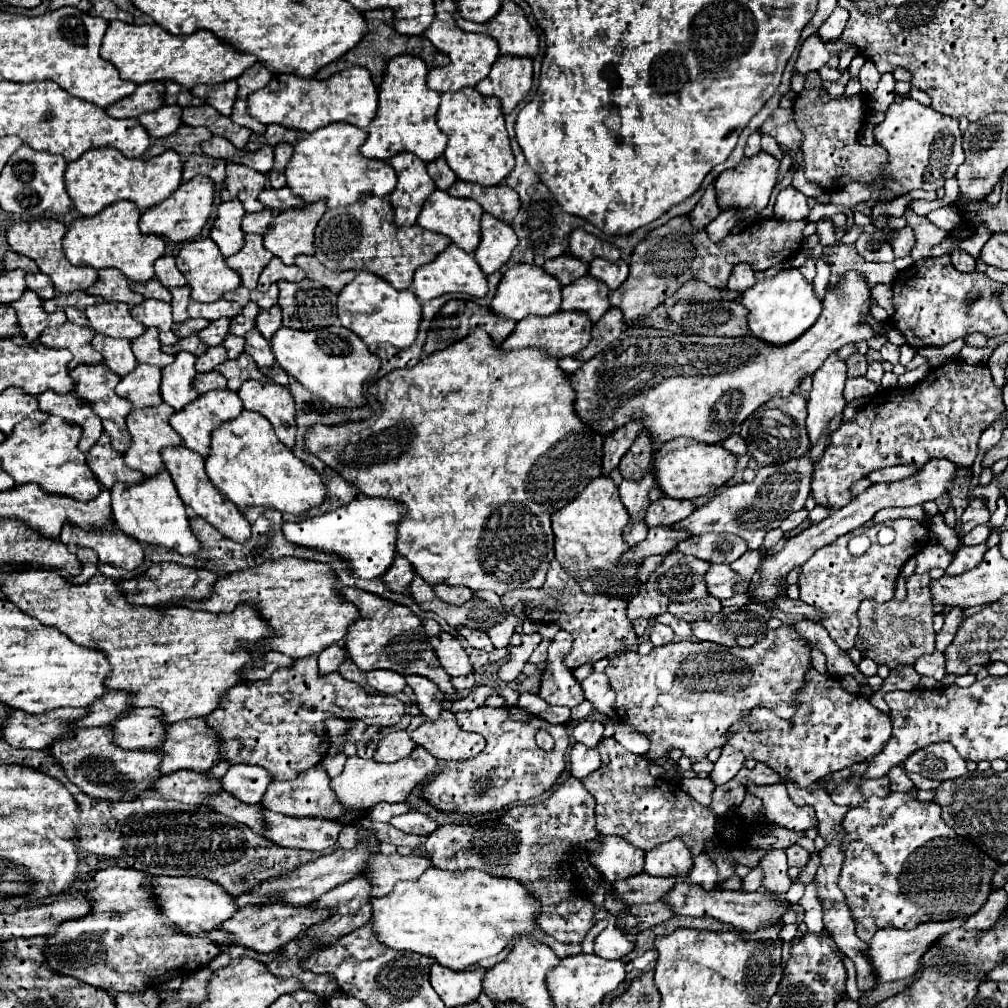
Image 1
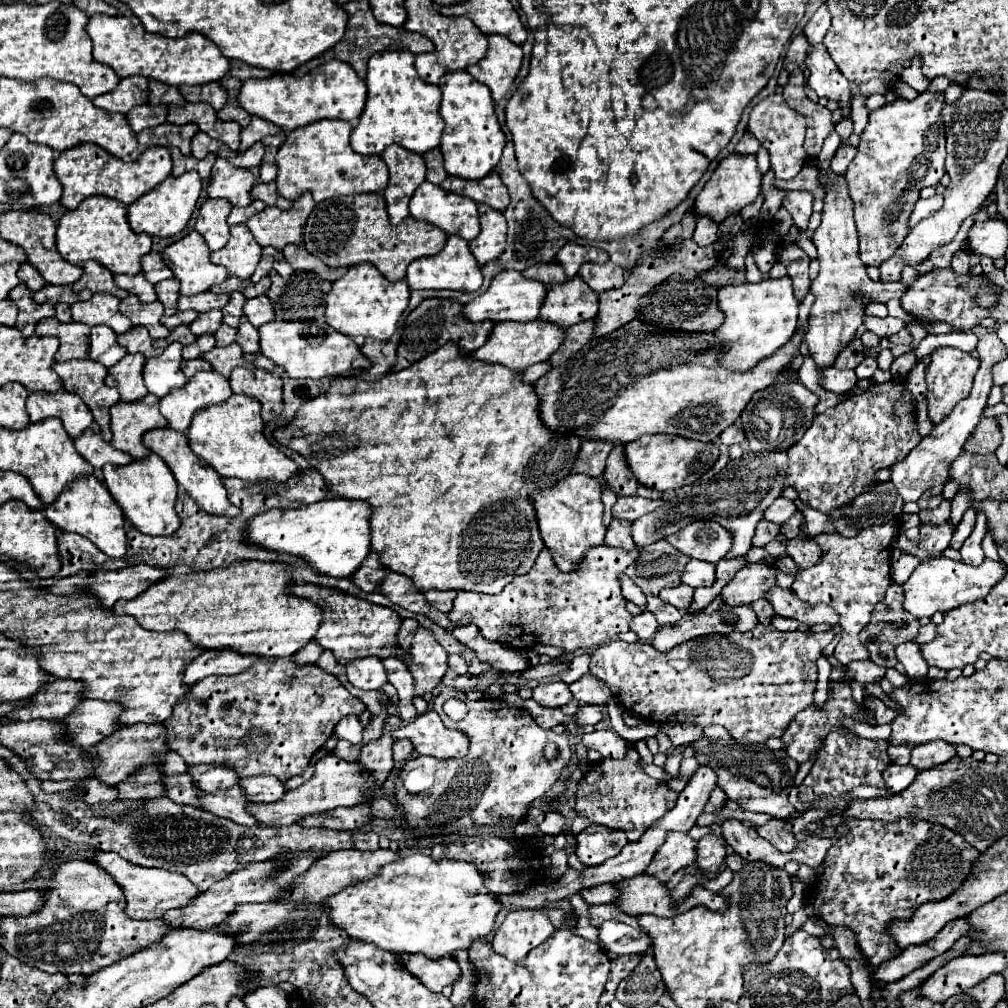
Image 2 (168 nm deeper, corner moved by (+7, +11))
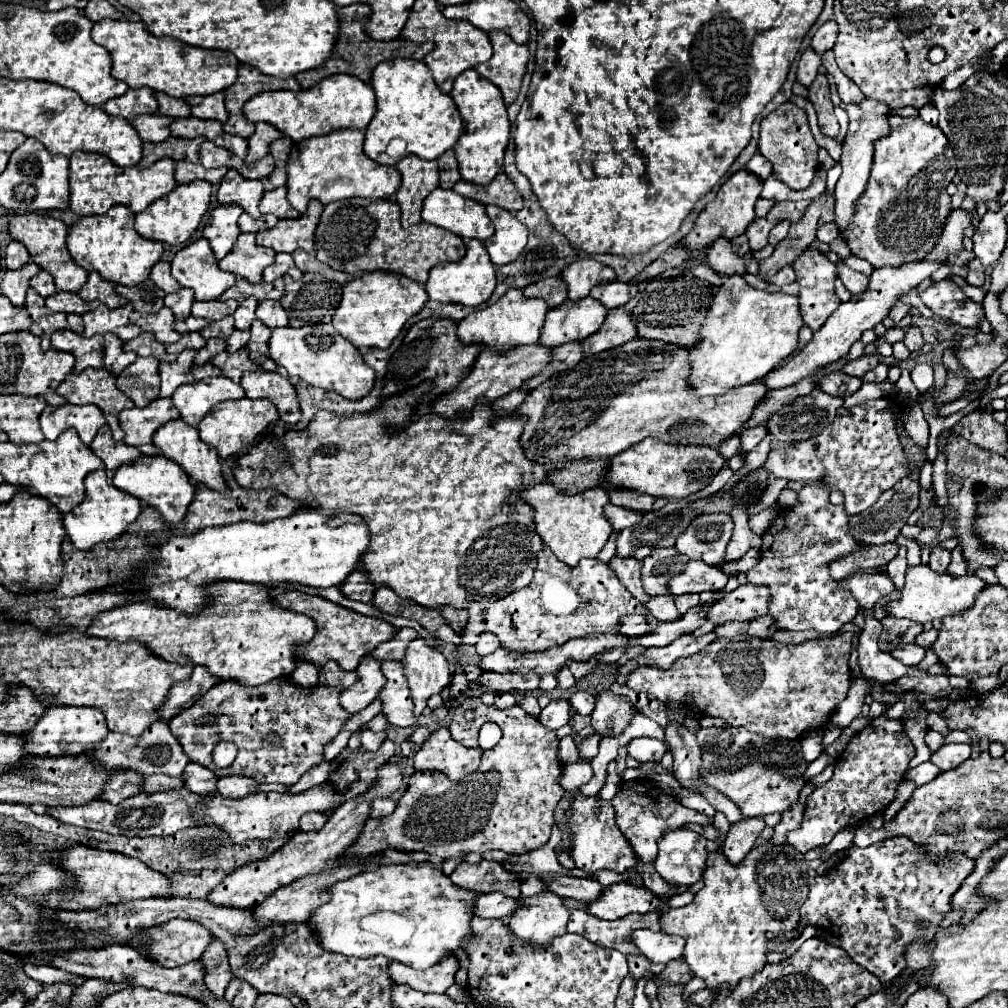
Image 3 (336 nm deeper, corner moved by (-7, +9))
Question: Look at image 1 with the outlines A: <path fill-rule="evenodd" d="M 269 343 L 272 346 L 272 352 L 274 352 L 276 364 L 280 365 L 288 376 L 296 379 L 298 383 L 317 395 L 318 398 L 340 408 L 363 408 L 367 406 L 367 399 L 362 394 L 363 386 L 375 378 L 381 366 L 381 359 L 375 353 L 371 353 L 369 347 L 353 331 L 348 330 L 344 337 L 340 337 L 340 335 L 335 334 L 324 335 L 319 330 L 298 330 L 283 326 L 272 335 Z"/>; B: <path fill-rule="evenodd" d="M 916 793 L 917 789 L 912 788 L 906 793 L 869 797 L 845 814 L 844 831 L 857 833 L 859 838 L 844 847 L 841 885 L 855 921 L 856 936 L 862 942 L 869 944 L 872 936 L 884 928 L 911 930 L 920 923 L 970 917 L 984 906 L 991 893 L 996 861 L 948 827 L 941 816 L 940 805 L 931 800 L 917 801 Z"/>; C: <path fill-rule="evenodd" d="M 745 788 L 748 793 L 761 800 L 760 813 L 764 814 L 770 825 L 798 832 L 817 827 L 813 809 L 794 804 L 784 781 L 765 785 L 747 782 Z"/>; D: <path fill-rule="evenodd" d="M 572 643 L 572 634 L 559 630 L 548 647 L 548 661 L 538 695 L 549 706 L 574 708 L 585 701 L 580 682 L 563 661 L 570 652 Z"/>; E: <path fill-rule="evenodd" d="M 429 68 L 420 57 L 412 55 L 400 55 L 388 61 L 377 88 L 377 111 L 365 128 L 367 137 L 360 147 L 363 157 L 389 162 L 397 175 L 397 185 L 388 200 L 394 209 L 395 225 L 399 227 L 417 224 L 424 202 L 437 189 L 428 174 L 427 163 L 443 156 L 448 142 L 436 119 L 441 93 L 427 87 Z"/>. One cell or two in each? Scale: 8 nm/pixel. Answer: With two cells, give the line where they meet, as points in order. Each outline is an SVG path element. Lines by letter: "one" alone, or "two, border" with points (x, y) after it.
A: one
B: one
C: one
D: one
E: two, border (389, 161), (397, 152), (406, 150), (412, 152), (426, 163)

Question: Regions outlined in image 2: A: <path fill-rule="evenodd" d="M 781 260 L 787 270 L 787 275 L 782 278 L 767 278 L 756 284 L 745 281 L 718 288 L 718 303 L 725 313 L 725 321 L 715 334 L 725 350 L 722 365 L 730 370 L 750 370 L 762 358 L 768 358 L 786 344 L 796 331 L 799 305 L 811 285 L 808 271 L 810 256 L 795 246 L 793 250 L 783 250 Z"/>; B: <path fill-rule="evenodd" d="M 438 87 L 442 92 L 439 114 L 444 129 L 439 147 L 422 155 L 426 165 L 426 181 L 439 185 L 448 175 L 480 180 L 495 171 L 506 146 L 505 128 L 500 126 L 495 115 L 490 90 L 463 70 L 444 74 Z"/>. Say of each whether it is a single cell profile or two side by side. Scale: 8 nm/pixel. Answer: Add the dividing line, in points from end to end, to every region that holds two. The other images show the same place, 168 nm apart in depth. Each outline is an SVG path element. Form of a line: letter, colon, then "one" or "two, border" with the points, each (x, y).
A: two, border (788, 274), (795, 296), (800, 301)
B: two, border (438, 148), (442, 156), (444, 170), (448, 174)

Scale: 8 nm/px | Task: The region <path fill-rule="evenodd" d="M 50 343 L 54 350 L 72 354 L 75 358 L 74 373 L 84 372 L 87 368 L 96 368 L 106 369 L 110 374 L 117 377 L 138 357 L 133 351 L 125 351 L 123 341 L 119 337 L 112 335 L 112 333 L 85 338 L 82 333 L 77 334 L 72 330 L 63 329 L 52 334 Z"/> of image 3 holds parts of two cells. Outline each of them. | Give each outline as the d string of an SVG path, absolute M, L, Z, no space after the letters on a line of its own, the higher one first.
M68 329L54 332L50 338L54 350L69 352L75 358L74 373L87 368L104 369L103 341L104 335L85 338Z
M107 333L103 341L104 369L113 376L119 376L138 357L133 351L125 351L119 337Z

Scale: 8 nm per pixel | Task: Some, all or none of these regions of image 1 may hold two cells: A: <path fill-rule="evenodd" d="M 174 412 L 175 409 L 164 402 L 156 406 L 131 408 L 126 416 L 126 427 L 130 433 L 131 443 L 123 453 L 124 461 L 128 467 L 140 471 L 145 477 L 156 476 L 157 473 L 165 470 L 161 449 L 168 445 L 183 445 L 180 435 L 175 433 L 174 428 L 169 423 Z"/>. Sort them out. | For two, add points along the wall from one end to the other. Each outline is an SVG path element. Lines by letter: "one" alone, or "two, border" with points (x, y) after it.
A: one

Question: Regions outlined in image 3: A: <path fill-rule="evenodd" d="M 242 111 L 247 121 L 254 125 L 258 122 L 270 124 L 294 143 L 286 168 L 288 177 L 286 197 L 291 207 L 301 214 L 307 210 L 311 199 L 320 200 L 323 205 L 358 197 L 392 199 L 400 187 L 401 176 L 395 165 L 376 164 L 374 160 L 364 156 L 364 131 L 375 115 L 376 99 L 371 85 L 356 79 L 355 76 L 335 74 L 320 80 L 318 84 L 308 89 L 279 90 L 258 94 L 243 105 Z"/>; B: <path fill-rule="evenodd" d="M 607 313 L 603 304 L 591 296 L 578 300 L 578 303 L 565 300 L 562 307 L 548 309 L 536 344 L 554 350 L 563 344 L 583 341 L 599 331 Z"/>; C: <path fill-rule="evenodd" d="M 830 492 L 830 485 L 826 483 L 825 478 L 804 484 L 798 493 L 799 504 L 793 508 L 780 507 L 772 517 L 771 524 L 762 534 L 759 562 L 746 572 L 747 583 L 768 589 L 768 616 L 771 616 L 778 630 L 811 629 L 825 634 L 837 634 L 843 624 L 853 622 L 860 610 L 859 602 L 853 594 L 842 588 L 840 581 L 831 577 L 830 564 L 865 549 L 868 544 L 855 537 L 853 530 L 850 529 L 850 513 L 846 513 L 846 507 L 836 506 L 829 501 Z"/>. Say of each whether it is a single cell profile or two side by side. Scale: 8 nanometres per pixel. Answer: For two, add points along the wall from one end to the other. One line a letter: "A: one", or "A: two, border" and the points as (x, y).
A: two, border (363, 131), (355, 128), (344, 128), (324, 135), (305, 138), (294, 143)
B: one
C: one

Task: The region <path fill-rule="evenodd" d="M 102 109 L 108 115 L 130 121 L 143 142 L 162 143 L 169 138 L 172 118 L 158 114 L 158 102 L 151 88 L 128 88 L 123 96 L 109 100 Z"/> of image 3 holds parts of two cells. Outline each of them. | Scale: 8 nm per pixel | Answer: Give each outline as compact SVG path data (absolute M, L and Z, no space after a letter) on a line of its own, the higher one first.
M128 88L123 96L109 100L102 109L108 115L130 121L139 115L158 113L158 102L151 88Z
M145 114L136 116L130 120L132 128L135 128L139 138L143 142L162 143L170 135L172 118L161 116L161 114Z

